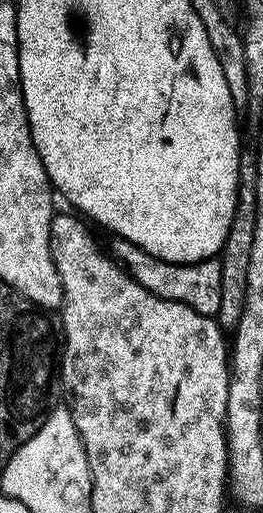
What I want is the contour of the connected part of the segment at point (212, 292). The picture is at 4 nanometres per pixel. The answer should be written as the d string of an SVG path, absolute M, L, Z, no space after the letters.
M120 239L112 242L111 256L121 268L127 270L151 295L162 297L175 303L183 303L196 313L205 317L216 318L219 311L219 287L221 286L221 262L217 259L196 261L190 265L183 263L167 263L147 251L143 251L135 243Z

